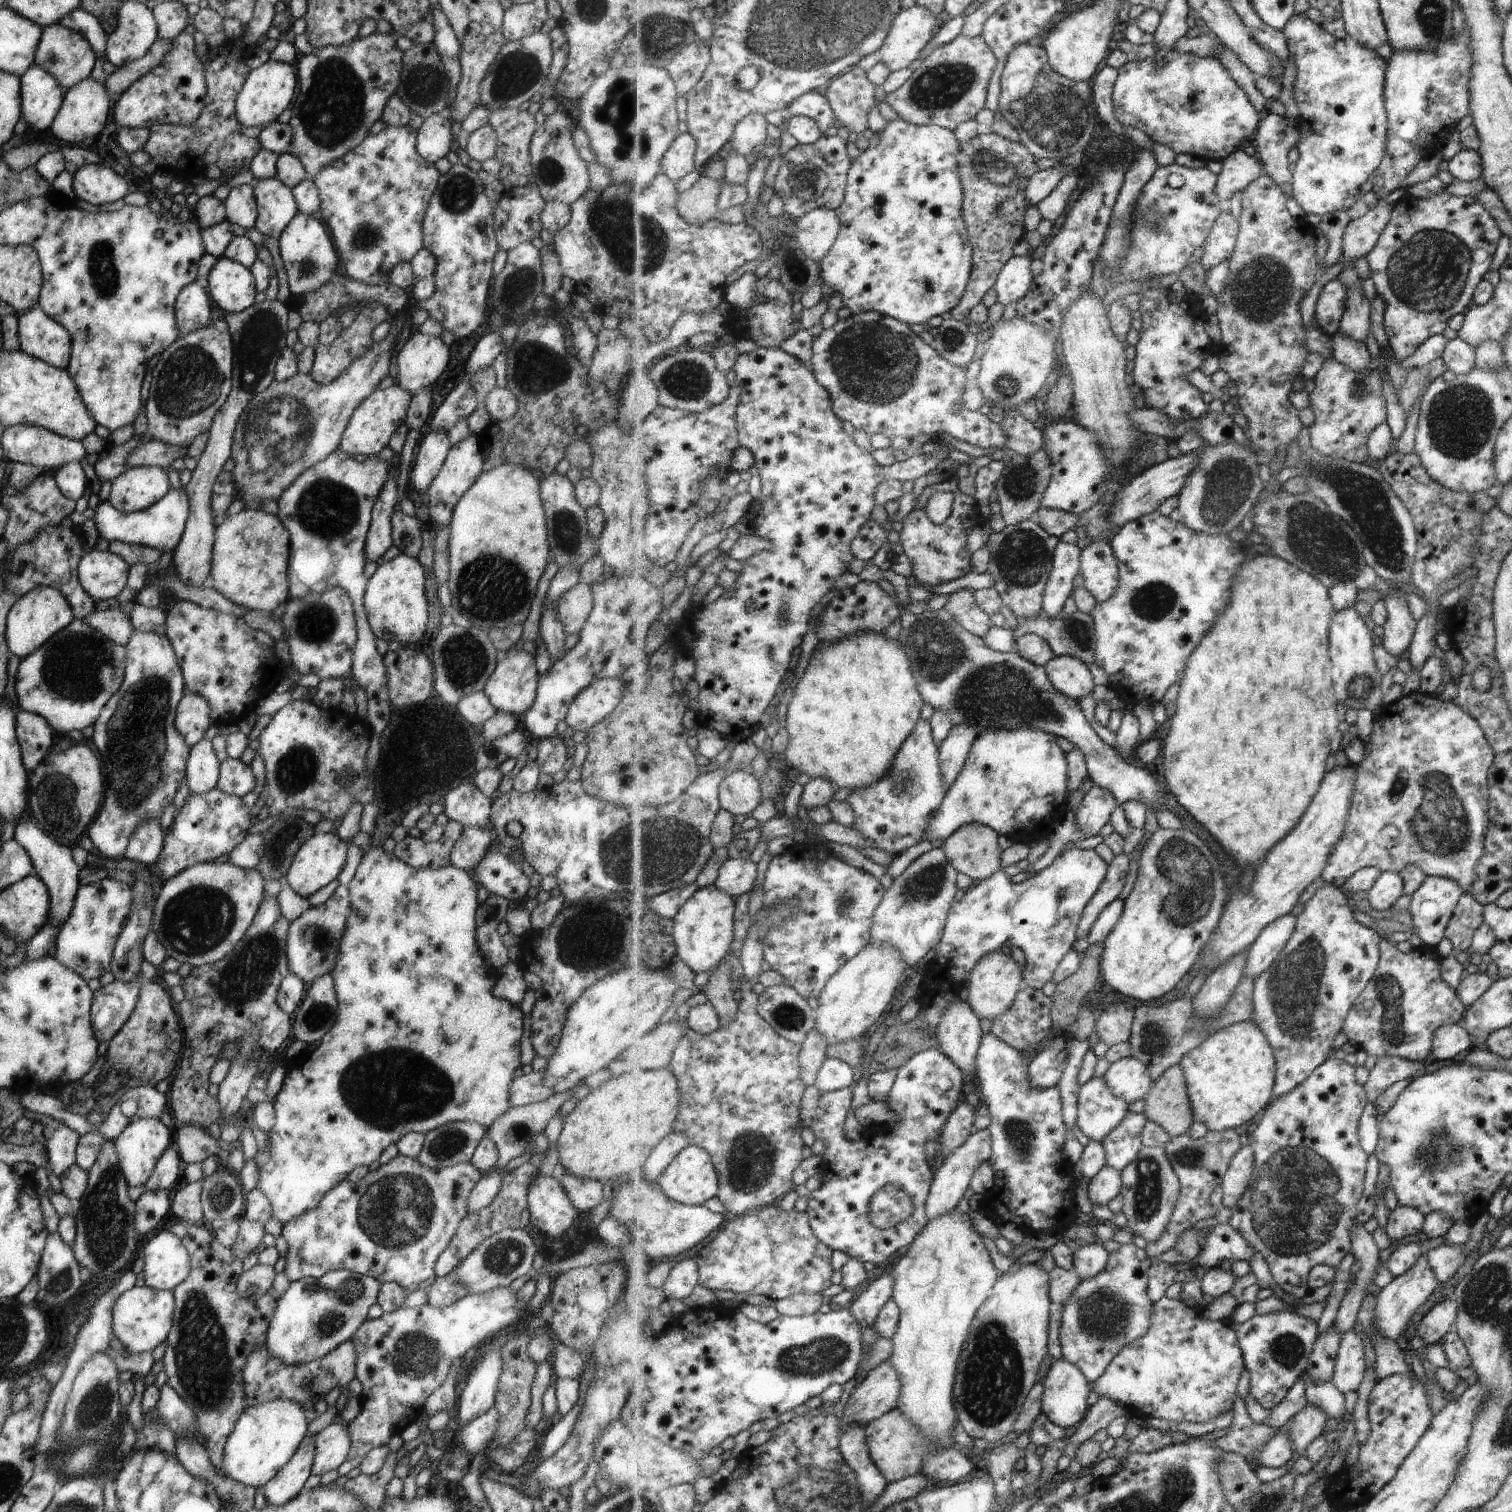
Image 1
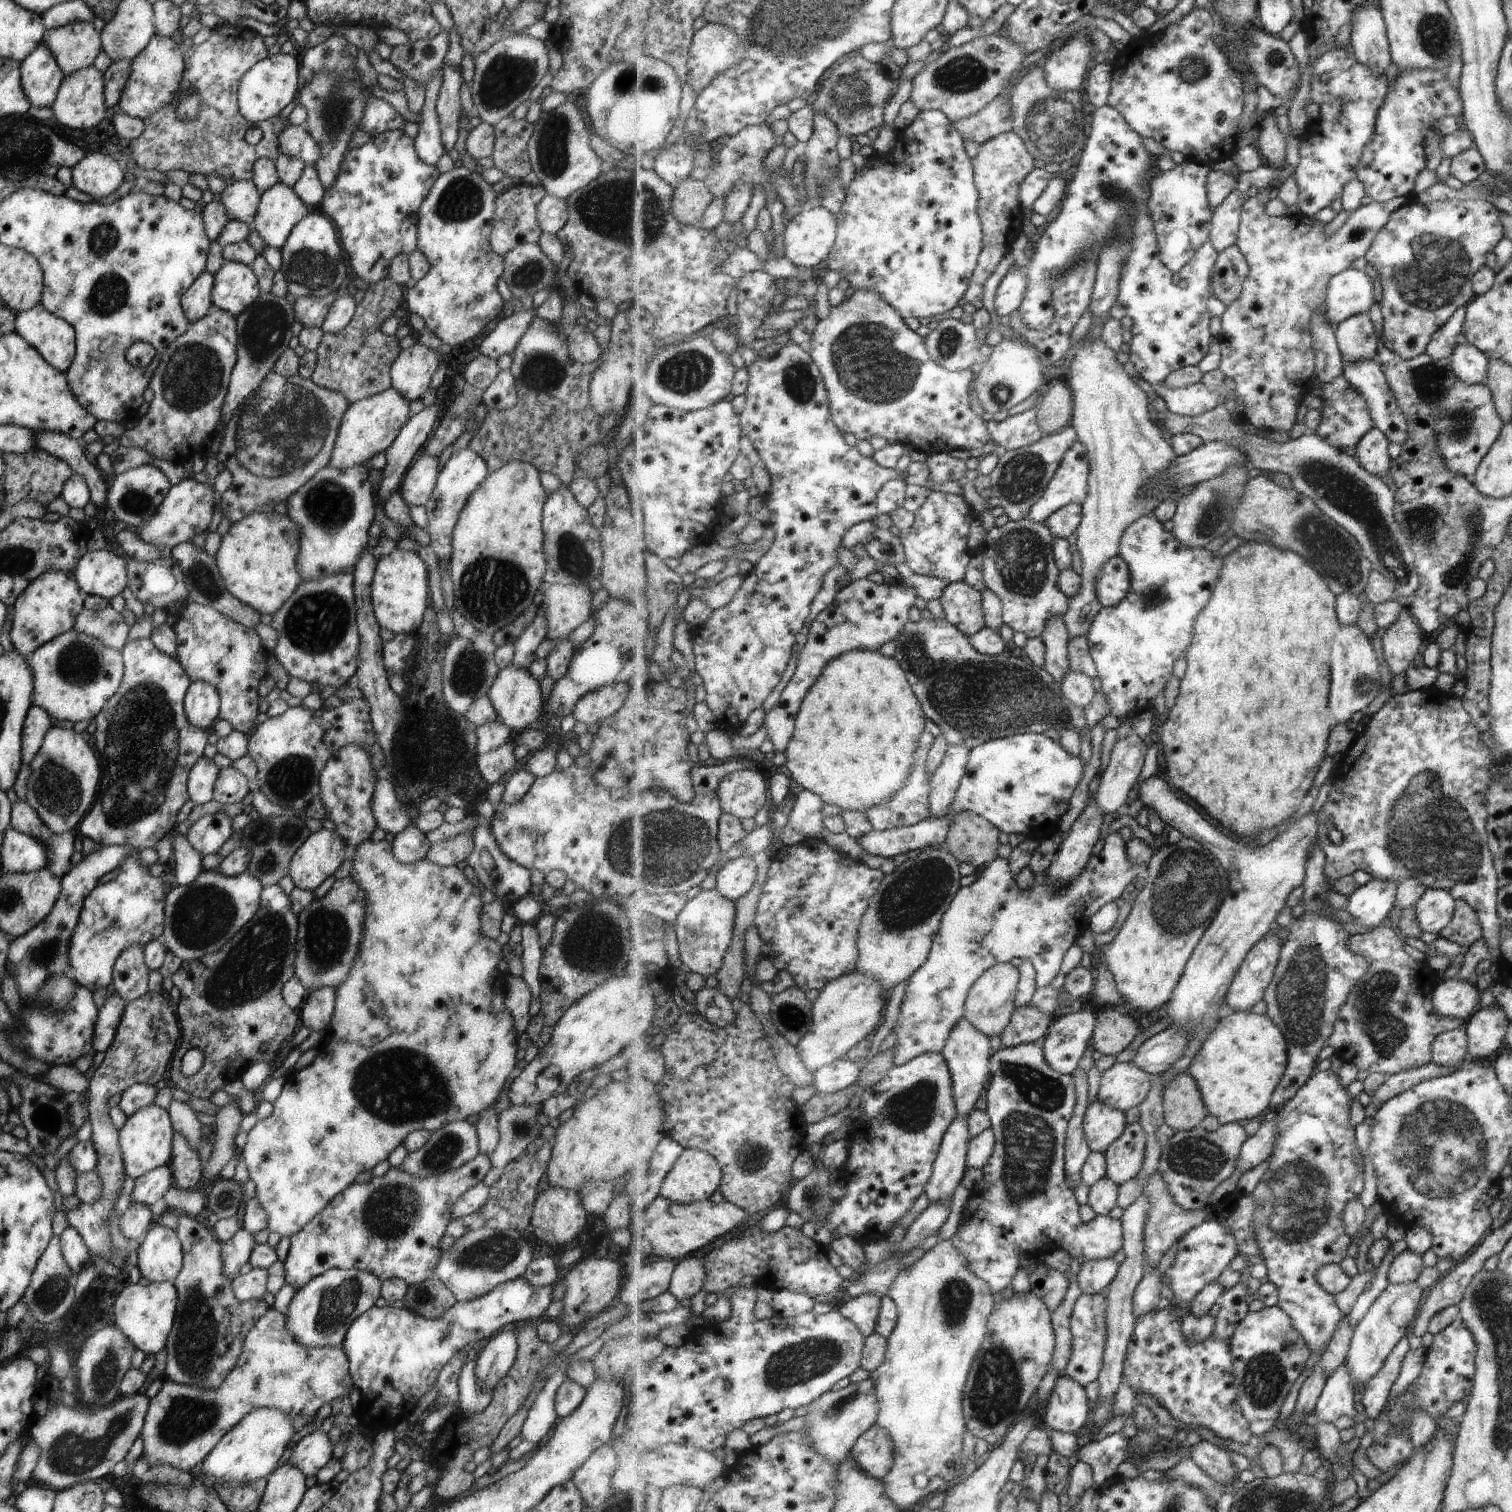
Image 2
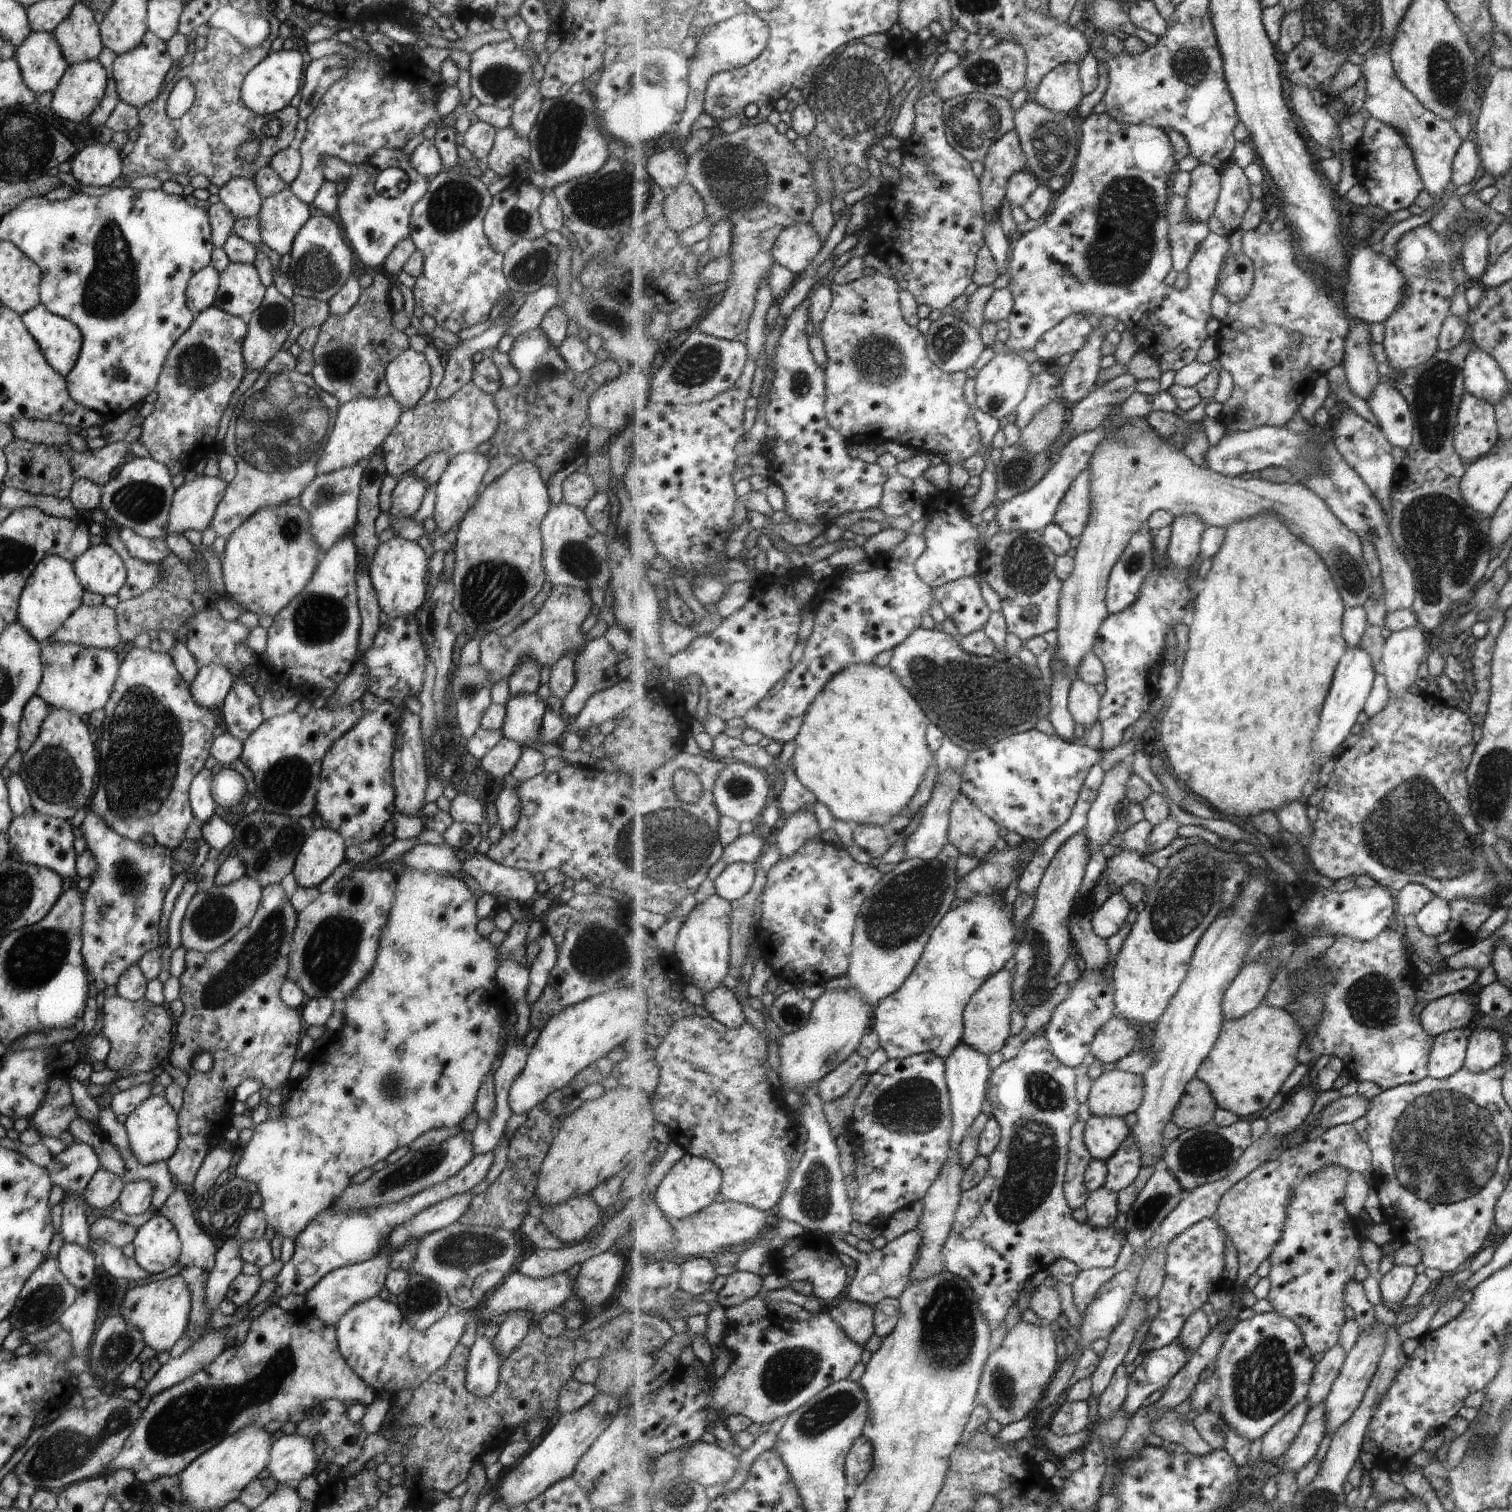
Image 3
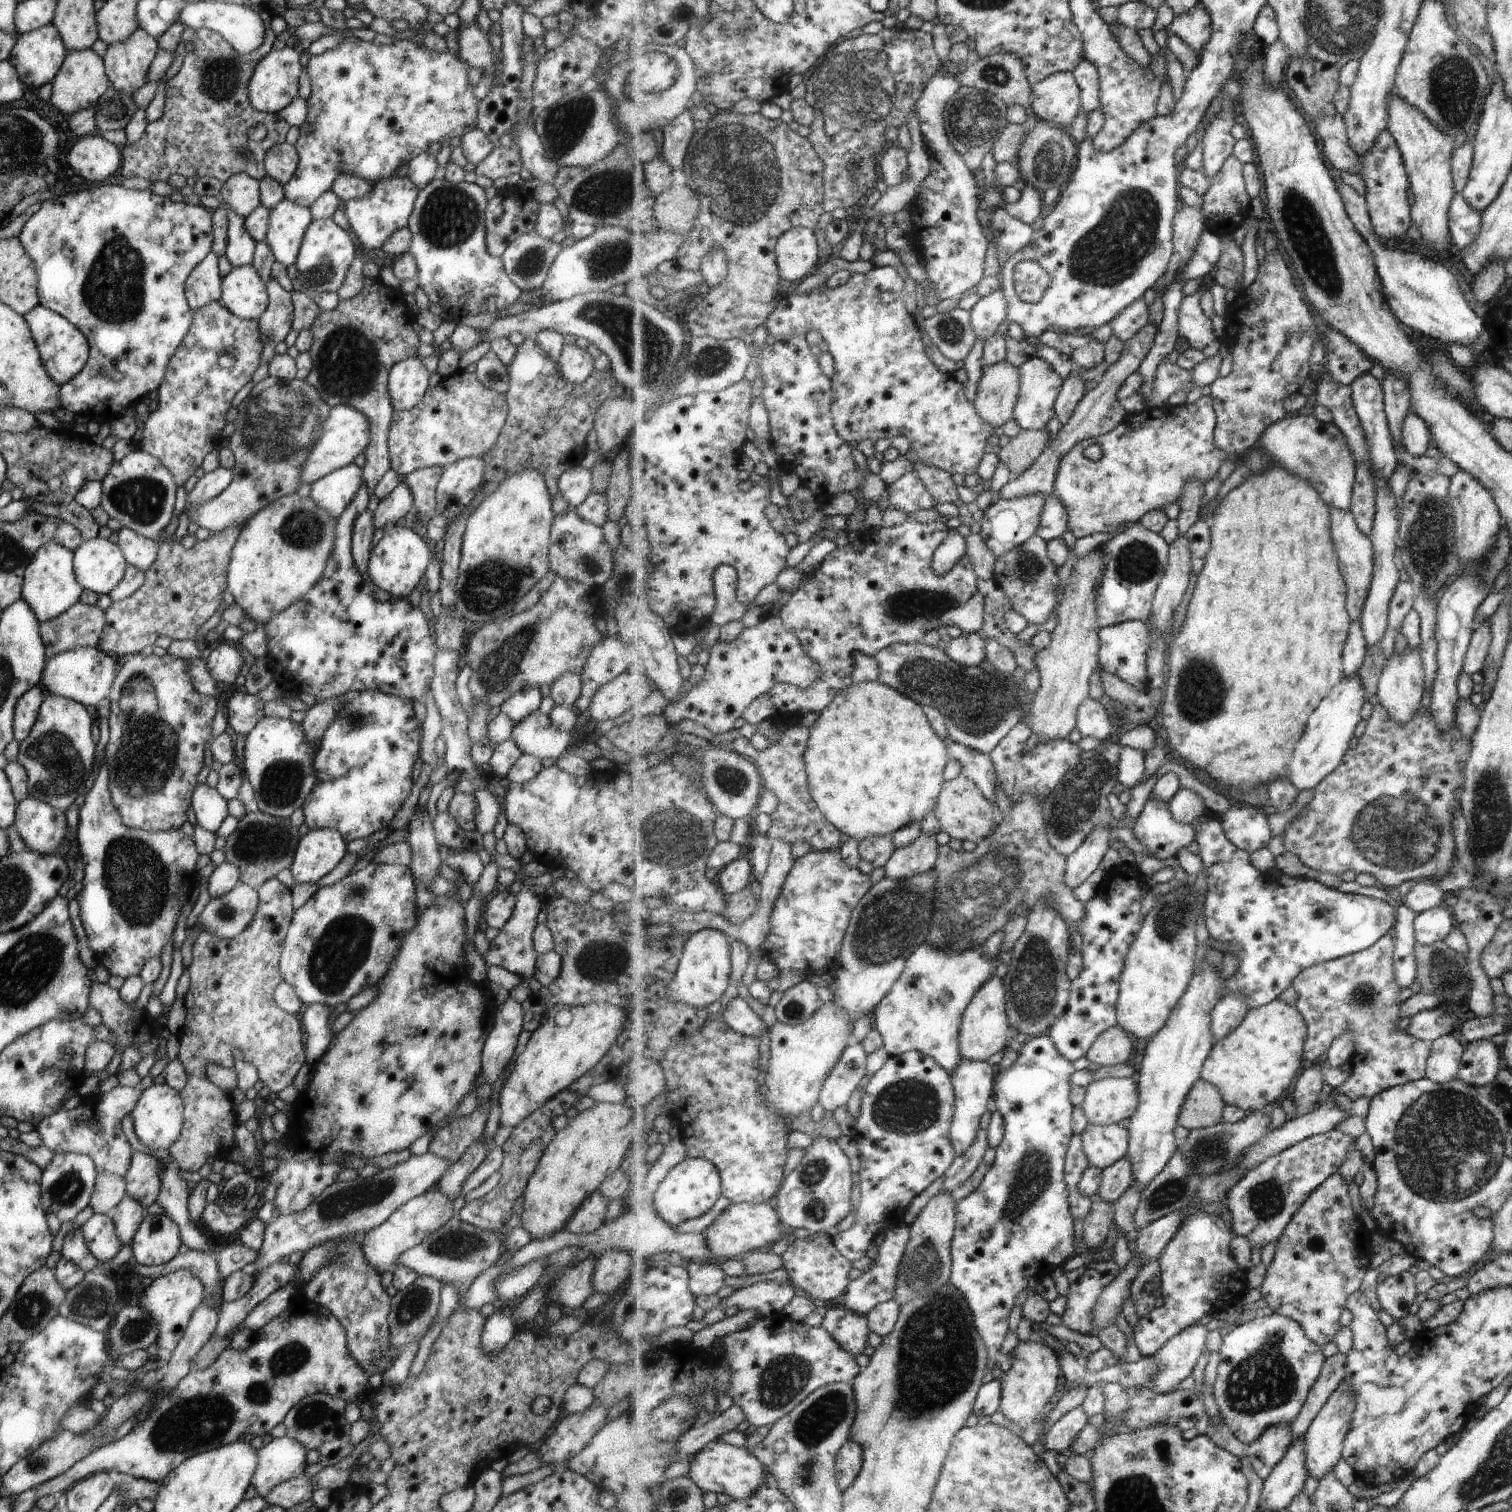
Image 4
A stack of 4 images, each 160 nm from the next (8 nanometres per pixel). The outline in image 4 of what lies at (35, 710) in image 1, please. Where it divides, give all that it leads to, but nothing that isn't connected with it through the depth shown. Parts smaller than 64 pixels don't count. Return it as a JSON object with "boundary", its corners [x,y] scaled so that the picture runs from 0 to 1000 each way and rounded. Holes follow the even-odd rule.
{"boundary":[[[50,428],[33,434],[29,439],[28,448],[26,451],[30,458],[43,461],[57,467],[64,467],[64,464],[70,462],[76,448],[76,438],[70,431],[63,428]]]}

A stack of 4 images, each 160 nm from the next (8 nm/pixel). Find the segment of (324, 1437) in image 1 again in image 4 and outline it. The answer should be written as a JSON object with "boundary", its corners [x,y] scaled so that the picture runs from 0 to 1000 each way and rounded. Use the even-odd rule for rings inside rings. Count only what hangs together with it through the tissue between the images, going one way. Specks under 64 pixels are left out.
{"boundary":[[[190,949],[179,952],[170,959],[170,968],[165,978],[170,990],[173,990],[183,981],[198,976],[202,970],[202,959]]]}

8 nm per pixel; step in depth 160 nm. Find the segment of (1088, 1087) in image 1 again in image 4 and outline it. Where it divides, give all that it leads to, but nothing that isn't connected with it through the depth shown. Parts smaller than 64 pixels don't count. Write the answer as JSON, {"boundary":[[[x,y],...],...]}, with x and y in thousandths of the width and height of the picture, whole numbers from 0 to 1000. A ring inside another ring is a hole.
{"boundary":[[[720,743],[715,751],[720,767],[722,771],[728,774],[746,763],[747,747],[743,746],[741,743],[728,745]]]}

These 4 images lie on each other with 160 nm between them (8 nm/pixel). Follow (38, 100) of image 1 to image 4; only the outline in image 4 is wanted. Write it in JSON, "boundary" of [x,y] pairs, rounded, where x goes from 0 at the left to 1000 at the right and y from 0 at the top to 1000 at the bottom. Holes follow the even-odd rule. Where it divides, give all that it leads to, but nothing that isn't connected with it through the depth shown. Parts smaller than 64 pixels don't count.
{"boundary":[[[36,16],[14,22],[5,39],[11,47],[13,53],[21,59],[34,54],[44,35]]]}

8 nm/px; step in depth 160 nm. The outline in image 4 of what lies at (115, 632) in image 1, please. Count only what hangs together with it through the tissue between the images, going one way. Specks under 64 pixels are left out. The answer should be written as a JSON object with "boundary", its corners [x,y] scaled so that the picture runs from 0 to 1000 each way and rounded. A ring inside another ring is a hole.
{"boundary":[[[51,397],[36,409],[25,414],[30,437],[36,433],[50,429],[63,428],[69,413],[69,404],[64,400]]]}

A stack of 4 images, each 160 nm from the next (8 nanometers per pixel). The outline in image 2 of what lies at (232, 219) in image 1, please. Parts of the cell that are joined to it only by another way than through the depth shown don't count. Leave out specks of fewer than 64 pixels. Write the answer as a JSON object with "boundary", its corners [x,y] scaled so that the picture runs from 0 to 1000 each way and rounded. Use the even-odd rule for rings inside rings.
{"boundary":[[[167,119],[154,120],[146,127],[146,134],[150,140],[151,146],[164,149],[170,140],[171,132],[172,127]]]}

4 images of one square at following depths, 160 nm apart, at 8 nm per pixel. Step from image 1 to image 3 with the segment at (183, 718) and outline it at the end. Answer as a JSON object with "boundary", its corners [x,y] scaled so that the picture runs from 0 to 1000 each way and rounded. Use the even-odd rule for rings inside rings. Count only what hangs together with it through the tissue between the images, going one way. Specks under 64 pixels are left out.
{"boundary":[[[137,439],[130,444],[124,454],[132,468],[144,470],[150,460],[153,450],[153,445],[147,440]]]}

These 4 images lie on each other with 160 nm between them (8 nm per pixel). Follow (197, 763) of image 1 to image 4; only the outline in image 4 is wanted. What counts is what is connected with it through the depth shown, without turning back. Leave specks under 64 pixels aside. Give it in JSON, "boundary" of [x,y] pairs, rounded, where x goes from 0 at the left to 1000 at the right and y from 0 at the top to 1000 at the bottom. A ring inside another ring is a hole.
{"boundary":[[[130,518],[126,526],[130,545],[142,552],[150,538],[150,530],[137,518]]]}

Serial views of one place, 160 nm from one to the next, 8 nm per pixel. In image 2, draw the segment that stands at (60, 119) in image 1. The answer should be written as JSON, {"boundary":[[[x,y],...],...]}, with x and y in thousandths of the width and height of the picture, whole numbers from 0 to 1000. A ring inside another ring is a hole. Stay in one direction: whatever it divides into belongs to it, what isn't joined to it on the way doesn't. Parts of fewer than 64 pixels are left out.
{"boundary":[[[60,43],[42,50],[33,72],[36,79],[43,85],[58,86],[64,83],[71,72],[69,69],[67,48]]]}

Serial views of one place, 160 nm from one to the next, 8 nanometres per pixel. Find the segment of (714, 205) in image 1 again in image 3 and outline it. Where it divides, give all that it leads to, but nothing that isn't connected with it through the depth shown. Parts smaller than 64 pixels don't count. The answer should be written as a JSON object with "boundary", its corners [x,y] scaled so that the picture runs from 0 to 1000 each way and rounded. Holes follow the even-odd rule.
{"boundary":[[[454,119],[441,127],[439,140],[442,148],[448,154],[462,148],[467,144],[467,139],[464,128]]]}

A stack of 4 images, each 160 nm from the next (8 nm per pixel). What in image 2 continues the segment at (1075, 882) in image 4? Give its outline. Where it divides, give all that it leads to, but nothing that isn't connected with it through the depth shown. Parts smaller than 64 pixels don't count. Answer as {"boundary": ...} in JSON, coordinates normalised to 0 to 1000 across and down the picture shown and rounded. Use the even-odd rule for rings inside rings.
{"boundary":[[[749,483],[738,490],[732,508],[726,513],[728,521],[724,528],[729,538],[739,537],[745,532],[756,509],[759,495],[756,489]]]}

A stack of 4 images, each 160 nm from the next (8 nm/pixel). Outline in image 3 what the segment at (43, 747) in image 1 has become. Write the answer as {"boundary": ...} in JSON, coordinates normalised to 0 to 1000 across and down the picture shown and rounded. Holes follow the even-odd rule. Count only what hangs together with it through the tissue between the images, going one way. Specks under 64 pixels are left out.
{"boundary":[[[24,460],[21,460],[14,471],[14,476],[12,479],[12,496],[17,497],[23,489],[28,476],[33,470],[28,462]]]}

